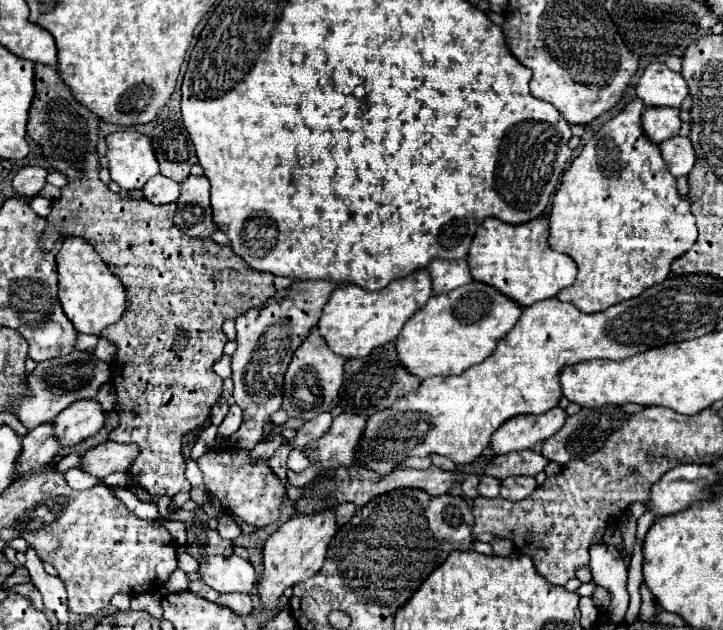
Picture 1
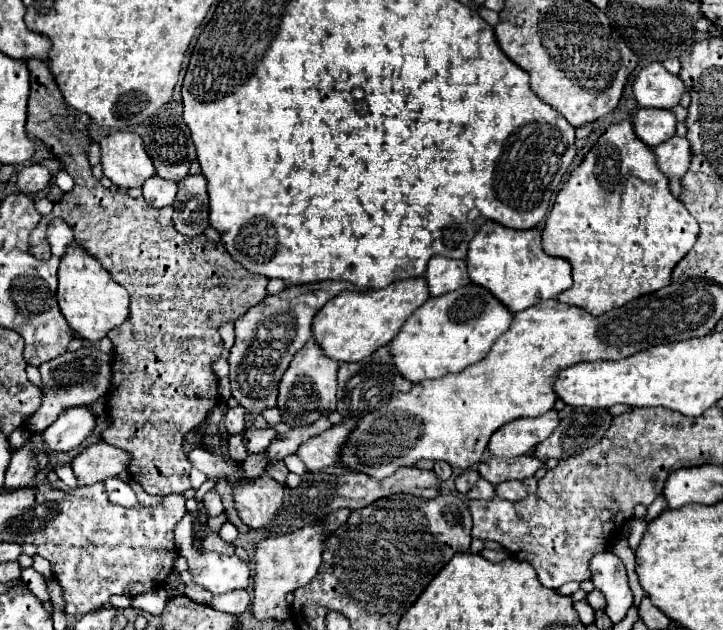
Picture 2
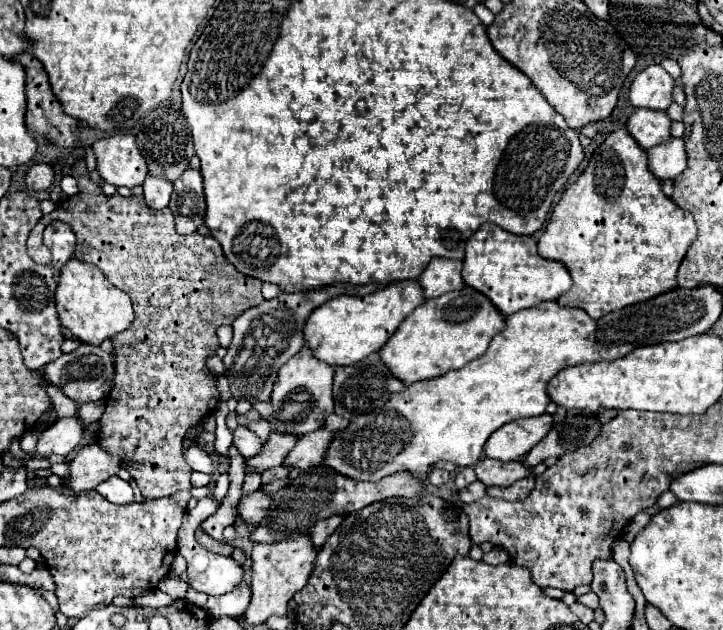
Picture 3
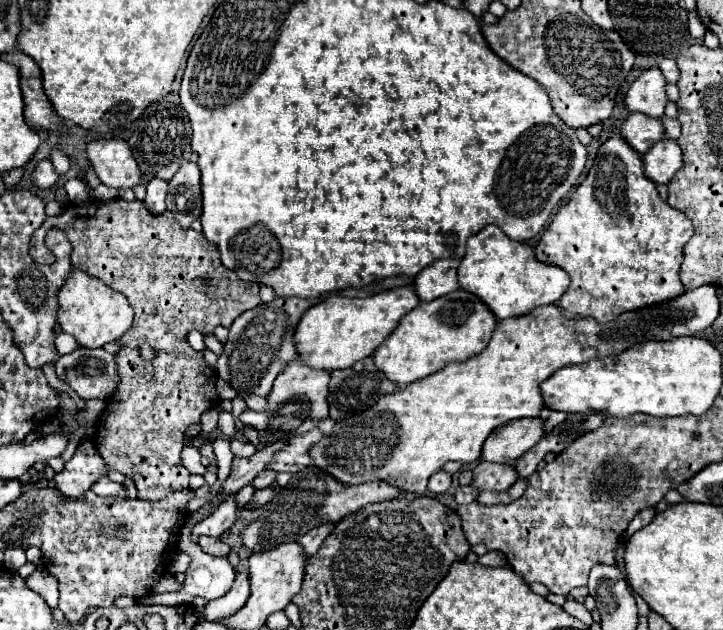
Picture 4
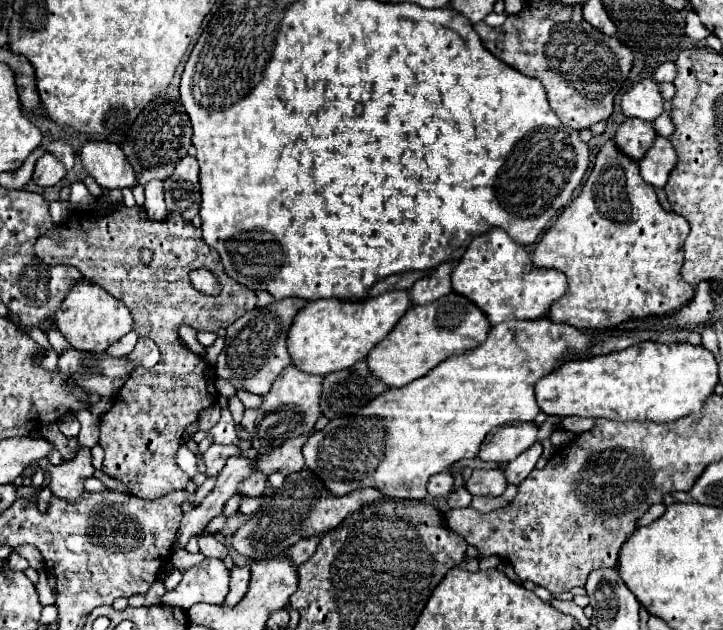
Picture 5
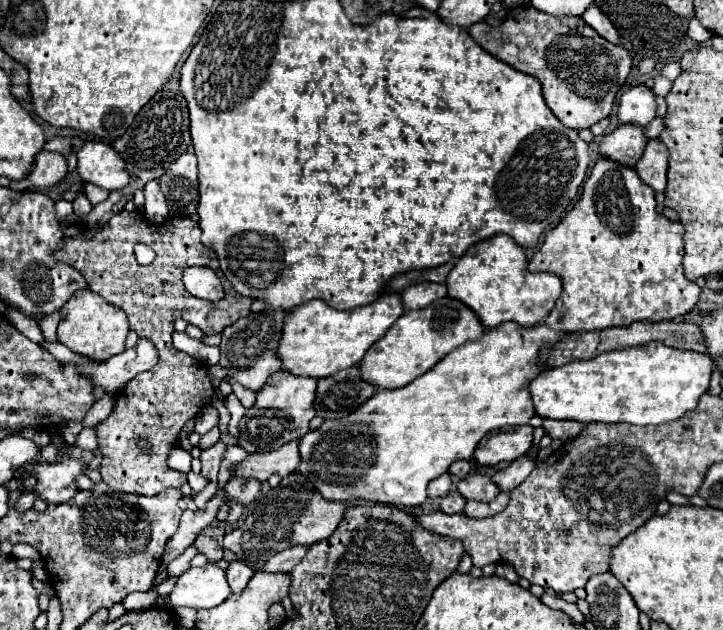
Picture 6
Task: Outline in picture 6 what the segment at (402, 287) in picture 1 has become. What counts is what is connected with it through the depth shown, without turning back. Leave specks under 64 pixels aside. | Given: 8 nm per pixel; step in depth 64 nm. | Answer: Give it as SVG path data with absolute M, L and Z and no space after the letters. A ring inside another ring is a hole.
M386 292L366 306L356 306L352 310L336 310L324 300L304 302L286 314L284 332L280 338L280 356L284 360L284 370L296 376L324 378L340 370L358 364L368 348L380 340L388 328L404 314L402 296L396 292Z

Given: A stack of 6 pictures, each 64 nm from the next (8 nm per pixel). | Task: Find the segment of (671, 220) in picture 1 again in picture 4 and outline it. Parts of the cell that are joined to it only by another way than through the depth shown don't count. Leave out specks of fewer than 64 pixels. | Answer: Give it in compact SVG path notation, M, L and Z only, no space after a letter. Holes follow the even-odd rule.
M618 134L600 146L594 166L584 182L580 182L570 198L558 208L554 220L536 244L536 258L540 262L558 264L570 274L572 282L568 290L556 302L564 308L566 316L592 316L596 322L604 324L620 312L680 296L684 286L680 284L678 270L684 258L684 246L692 236L692 220L660 198L656 184L644 174L642 156L628 146L622 134Z

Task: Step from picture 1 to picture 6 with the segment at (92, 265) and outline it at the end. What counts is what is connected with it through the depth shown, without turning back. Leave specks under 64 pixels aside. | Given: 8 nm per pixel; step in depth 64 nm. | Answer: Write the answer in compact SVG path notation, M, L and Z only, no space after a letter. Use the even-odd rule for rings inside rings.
M90 288L74 292L74 296L60 310L58 340L68 348L72 348L72 352L84 354L92 360L106 360L108 356L120 354L124 350L124 340L128 336L128 330L130 326L124 310L106 302L100 294L92 292Z

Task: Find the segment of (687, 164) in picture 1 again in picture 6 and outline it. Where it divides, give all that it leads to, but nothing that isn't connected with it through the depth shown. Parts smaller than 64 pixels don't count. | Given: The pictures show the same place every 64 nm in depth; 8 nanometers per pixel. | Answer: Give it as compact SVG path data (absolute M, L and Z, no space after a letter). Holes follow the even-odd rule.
M652 138L636 164L636 172L644 184L654 188L656 192L664 192L666 188L666 172L668 172L668 148L658 138Z

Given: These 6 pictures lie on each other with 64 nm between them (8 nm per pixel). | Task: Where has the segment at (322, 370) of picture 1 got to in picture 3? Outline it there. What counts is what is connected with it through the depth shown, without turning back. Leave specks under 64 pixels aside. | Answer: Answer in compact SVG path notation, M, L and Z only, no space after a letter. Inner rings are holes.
M304 346L284 368L280 368L280 374L274 384L272 392L272 406L274 406L274 420L272 426L278 432L296 432L296 434L308 434L322 426L322 420L326 420L334 412L334 396L332 396L332 380L334 380L334 366L318 360L308 346Z

